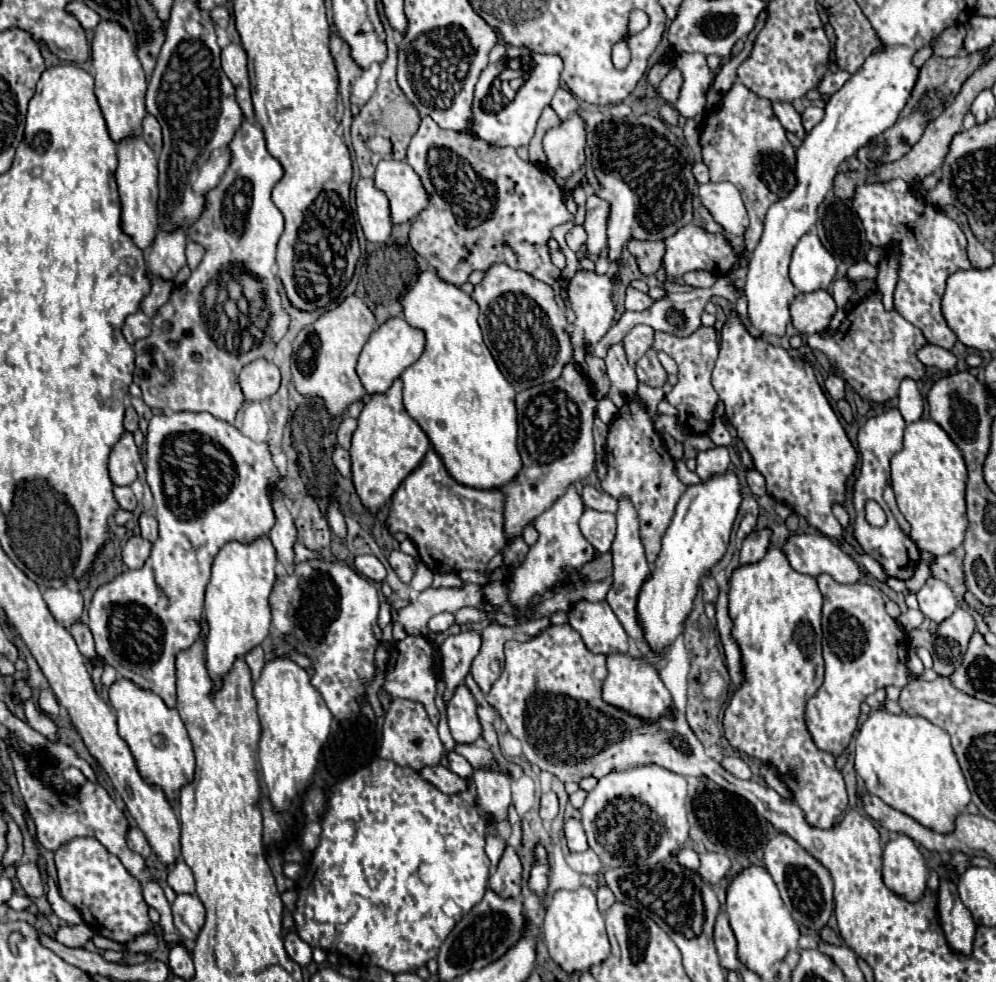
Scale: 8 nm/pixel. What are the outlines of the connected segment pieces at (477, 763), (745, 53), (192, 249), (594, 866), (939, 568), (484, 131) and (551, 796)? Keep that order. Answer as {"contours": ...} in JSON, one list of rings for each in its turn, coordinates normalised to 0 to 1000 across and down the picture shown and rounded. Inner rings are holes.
{"contours":[[[[481,752],[475,758],[457,758],[457,766],[467,770],[475,778],[475,782],[499,782],[499,776],[485,752]]],[[[764,12],[762,18],[760,18],[758,29],[752,33],[752,37],[750,37],[750,41],[748,41],[748,49],[746,49],[740,57],[736,57],[734,61],[730,61],[730,63],[724,67],[724,71],[722,71],[720,77],[718,77],[718,92],[720,92],[720,94],[730,94],[730,92],[736,88],[736,84],[740,81],[740,69],[744,67],[744,63],[748,63],[748,61],[752,59],[754,49],[756,49],[756,43],[758,43],[758,39],[760,39],[760,35],[764,33],[764,29],[768,26],[768,20],[770,20],[770,12]]],[[[190,244],[186,259],[188,259],[188,271],[194,275],[194,273],[198,273],[198,269],[202,267],[202,263],[204,263],[204,259],[206,259],[206,253],[202,253],[202,248]]],[[[563,851],[563,862],[565,862],[565,870],[567,870],[567,876],[569,876],[573,886],[577,886],[581,890],[601,890],[603,878],[601,878],[601,872],[593,864],[587,866],[587,868],[581,868],[581,870],[571,868],[565,851]]],[[[955,562],[951,566],[943,566],[939,570],[939,574],[935,576],[935,582],[939,589],[949,591],[953,595],[953,599],[959,603],[963,615],[967,615],[967,605],[969,605],[967,578],[965,578],[965,570],[959,566],[959,562]]],[[[511,49],[509,55],[511,55],[511,59],[527,59],[527,61],[531,61],[533,63],[533,75],[531,75],[529,84],[521,90],[517,100],[505,112],[501,112],[501,114],[485,114],[483,104],[487,98],[490,98],[497,78],[500,78],[508,69],[509,61],[505,60],[498,64],[490,65],[483,73],[476,92],[474,108],[475,132],[479,134],[479,138],[483,143],[491,145],[493,149],[527,149],[535,141],[537,126],[539,126],[539,120],[543,118],[543,112],[553,104],[557,92],[563,88],[565,61],[559,55],[539,55],[539,53],[533,53],[533,51],[525,51],[525,49]]],[[[547,807],[543,811],[543,833],[545,835],[555,835],[561,827],[561,817],[559,817],[559,809],[557,807]]]]}

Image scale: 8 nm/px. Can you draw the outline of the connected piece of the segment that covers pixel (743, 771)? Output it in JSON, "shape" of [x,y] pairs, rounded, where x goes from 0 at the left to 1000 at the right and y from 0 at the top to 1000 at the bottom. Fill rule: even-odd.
{"shape":[[[728,770],[728,772],[724,774],[724,780],[726,780],[730,786],[734,786],[736,790],[744,792],[744,794],[752,794],[752,792],[754,792],[754,784],[752,784],[750,776],[744,774],[742,770]]]}

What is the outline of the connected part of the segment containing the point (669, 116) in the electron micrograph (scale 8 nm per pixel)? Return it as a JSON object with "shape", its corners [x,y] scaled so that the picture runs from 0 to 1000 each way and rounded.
{"shape":[[[666,106],[666,108],[662,110],[662,120],[664,120],[668,126],[672,126],[672,128],[680,128],[682,116],[680,116],[680,112],[678,112],[676,108],[670,108],[670,106]]]}

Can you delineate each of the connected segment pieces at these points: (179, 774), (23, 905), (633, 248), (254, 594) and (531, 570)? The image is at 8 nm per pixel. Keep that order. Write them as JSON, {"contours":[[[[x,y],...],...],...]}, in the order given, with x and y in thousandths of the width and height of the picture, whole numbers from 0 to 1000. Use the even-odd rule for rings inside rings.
{"contours":[[[[119,690],[109,699],[109,713],[117,725],[119,747],[128,754],[142,790],[150,798],[162,800],[168,813],[174,817],[182,800],[194,794],[196,786],[192,754],[180,725],[176,721],[170,721],[156,705],[146,703],[126,690]]],[[[14,908],[6,921],[14,927],[24,927],[32,921],[32,918],[26,911]]],[[[632,244],[630,255],[640,263],[644,277],[658,279],[664,273],[664,265],[668,259],[668,246],[660,244]]],[[[262,546],[250,554],[230,552],[216,566],[212,591],[206,599],[204,621],[210,633],[210,646],[206,652],[206,672],[218,699],[232,680],[234,672],[238,668],[248,666],[254,658],[262,656],[270,646],[270,605],[276,593],[276,574],[276,558],[268,546]]],[[[571,495],[565,505],[561,505],[545,523],[541,523],[541,525],[535,530],[535,536],[539,538],[541,548],[539,548],[539,552],[531,558],[527,572],[525,572],[521,578],[515,580],[515,589],[513,589],[511,595],[509,595],[509,597],[511,597],[511,613],[519,619],[519,623],[531,621],[535,607],[543,607],[549,597],[559,595],[561,591],[567,591],[569,582],[581,580],[585,574],[589,574],[591,570],[595,570],[595,556],[585,548],[585,544],[583,544],[583,540],[581,540],[583,521],[585,521],[585,509],[583,509],[579,497],[577,497],[577,495]]]]}

